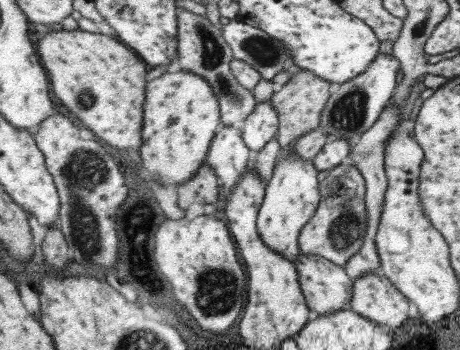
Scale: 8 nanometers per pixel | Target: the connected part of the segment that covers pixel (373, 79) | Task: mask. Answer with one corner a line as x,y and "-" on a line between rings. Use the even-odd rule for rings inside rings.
378,52
373,61
363,69
361,74
339,84
336,92
331,92
319,116
318,126
331,139
347,139
349,148
359,140
361,133
373,125
379,117
383,105
389,101
399,72
399,61
389,54

